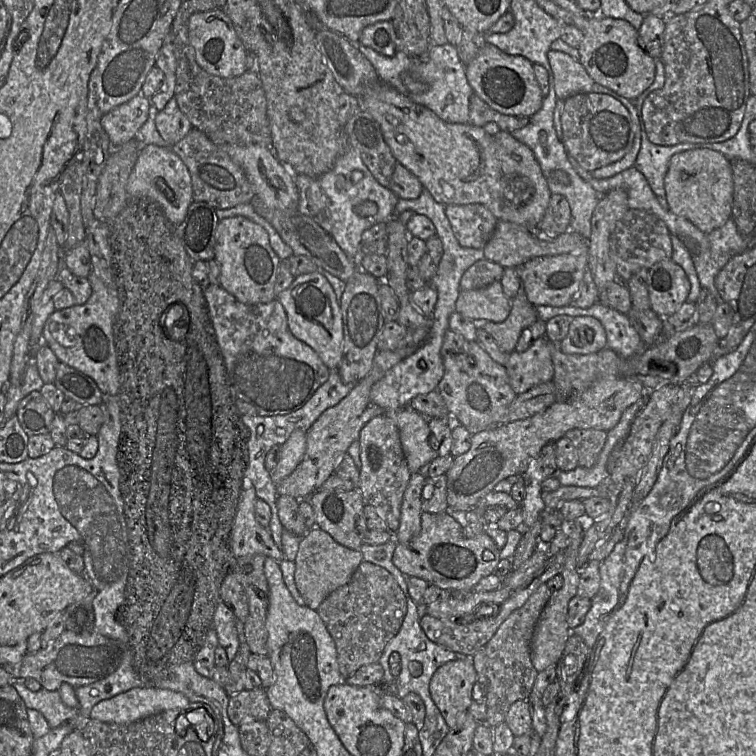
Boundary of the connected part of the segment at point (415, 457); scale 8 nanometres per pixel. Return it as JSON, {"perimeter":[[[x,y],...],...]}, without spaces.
{"perimeter":[[[407,406],[393,414],[398,426],[402,449],[411,473],[419,472],[420,468],[430,464],[438,457],[429,444],[429,422],[413,408]]]}

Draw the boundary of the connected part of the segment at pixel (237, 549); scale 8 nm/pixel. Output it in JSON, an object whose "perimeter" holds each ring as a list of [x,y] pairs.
{"perimeter":[[[244,477],[231,530],[231,550],[235,558],[262,554],[281,562],[285,559],[282,549],[274,542],[269,529],[260,525],[255,518],[257,499],[255,488]]]}

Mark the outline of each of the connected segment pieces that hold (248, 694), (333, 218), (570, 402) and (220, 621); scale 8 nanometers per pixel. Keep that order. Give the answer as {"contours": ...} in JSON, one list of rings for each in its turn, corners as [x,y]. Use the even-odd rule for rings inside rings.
{"contours":[[[[263,688],[243,690],[230,696],[228,716],[235,726],[250,721],[267,721],[273,708]]],[[[353,147],[342,151],[333,167],[326,173],[318,177],[294,174],[294,179],[299,192],[298,211],[310,217],[328,232],[343,252],[355,262],[362,254],[360,244],[363,232],[377,224],[382,218],[398,218],[394,216],[394,212],[399,198],[375,179],[363,163],[360,152]],[[355,170],[363,173],[363,178],[358,183],[352,180],[352,173]],[[367,200],[377,204],[378,212],[371,217],[361,217],[355,212],[355,207]]],[[[558,344],[551,345],[551,357],[552,362],[554,366],[554,375],[553,375],[553,383],[555,384],[556,388],[556,400],[555,402],[549,406],[546,410],[537,413],[529,418],[517,420],[513,422],[508,422],[505,424],[501,424],[495,428],[481,431],[475,434],[472,434],[471,438],[471,447],[470,449],[457,457],[454,457],[453,463],[450,467],[450,469],[445,473],[447,477],[447,503],[449,508],[454,510],[460,510],[460,511],[466,511],[471,510],[475,507],[475,504],[477,501],[486,495],[487,493],[493,491],[496,484],[498,484],[501,480],[512,476],[512,475],[522,475],[525,470],[528,467],[529,462],[531,459],[533,459],[541,450],[543,446],[545,446],[548,443],[556,442],[561,437],[565,436],[565,433],[568,430],[574,429],[574,428],[580,428],[580,429],[597,429],[597,430],[603,430],[608,432],[612,428],[614,428],[617,423],[619,422],[623,412],[632,404],[637,402],[645,393],[645,387],[643,384],[639,381],[629,381],[624,376],[621,375],[621,365],[626,362],[627,359],[621,358],[616,352],[614,352],[612,349],[605,347],[604,349],[600,350],[599,352],[588,354],[588,355],[576,355],[576,354],[566,354],[562,352]]],[[[220,601],[215,611],[213,628],[216,631],[219,645],[226,650],[229,662],[235,658],[241,645],[236,629],[236,621],[233,611]]]]}

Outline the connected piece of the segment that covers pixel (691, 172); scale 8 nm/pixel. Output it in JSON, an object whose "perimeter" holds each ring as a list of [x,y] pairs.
{"perimeter":[[[708,148],[674,154],[664,178],[669,210],[705,233],[721,227],[731,218],[733,188],[731,162],[720,152]]]}

